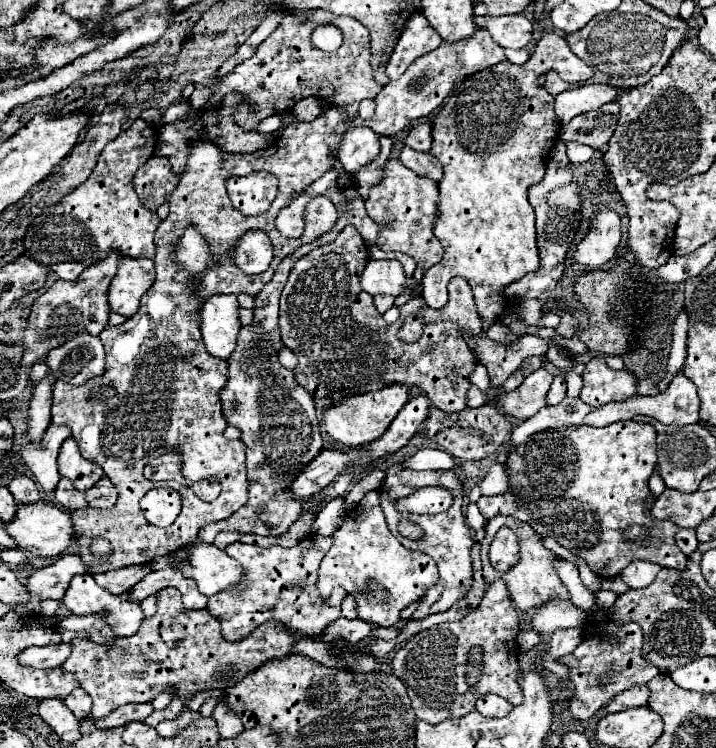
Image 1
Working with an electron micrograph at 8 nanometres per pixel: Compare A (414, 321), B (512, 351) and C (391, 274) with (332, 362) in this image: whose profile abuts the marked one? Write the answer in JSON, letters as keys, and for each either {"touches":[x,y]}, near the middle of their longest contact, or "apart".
{"A":{"touches":[401,326]},"B":{"touches":[475,356]},"C":{"touches":[360,279]}}

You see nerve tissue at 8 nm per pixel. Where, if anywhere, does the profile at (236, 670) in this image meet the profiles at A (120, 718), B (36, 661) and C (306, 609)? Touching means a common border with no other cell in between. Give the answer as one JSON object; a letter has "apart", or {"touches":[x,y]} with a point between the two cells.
{"A":{"touches":[118,707]},"B":{"touches":[69,654]},"C":{"touches":[252,631]}}

